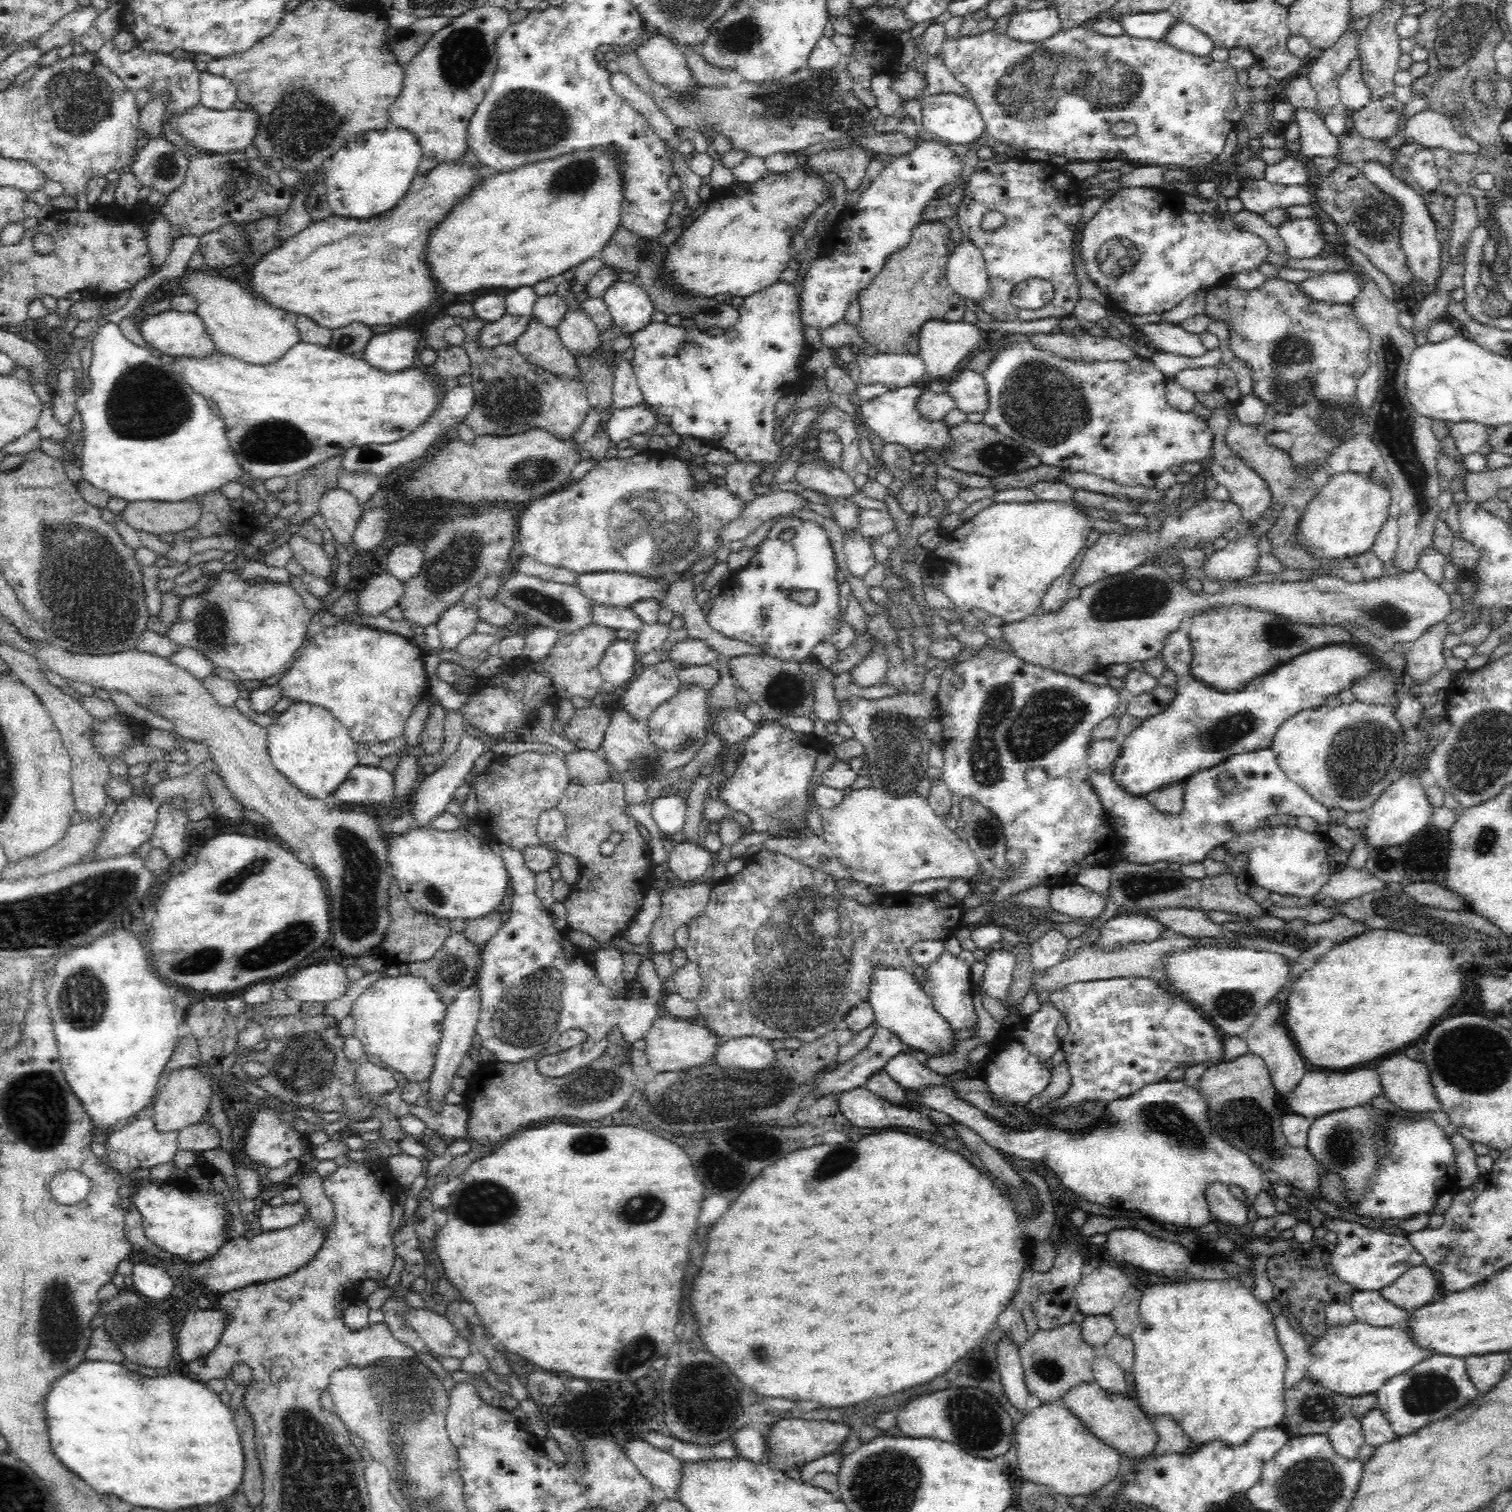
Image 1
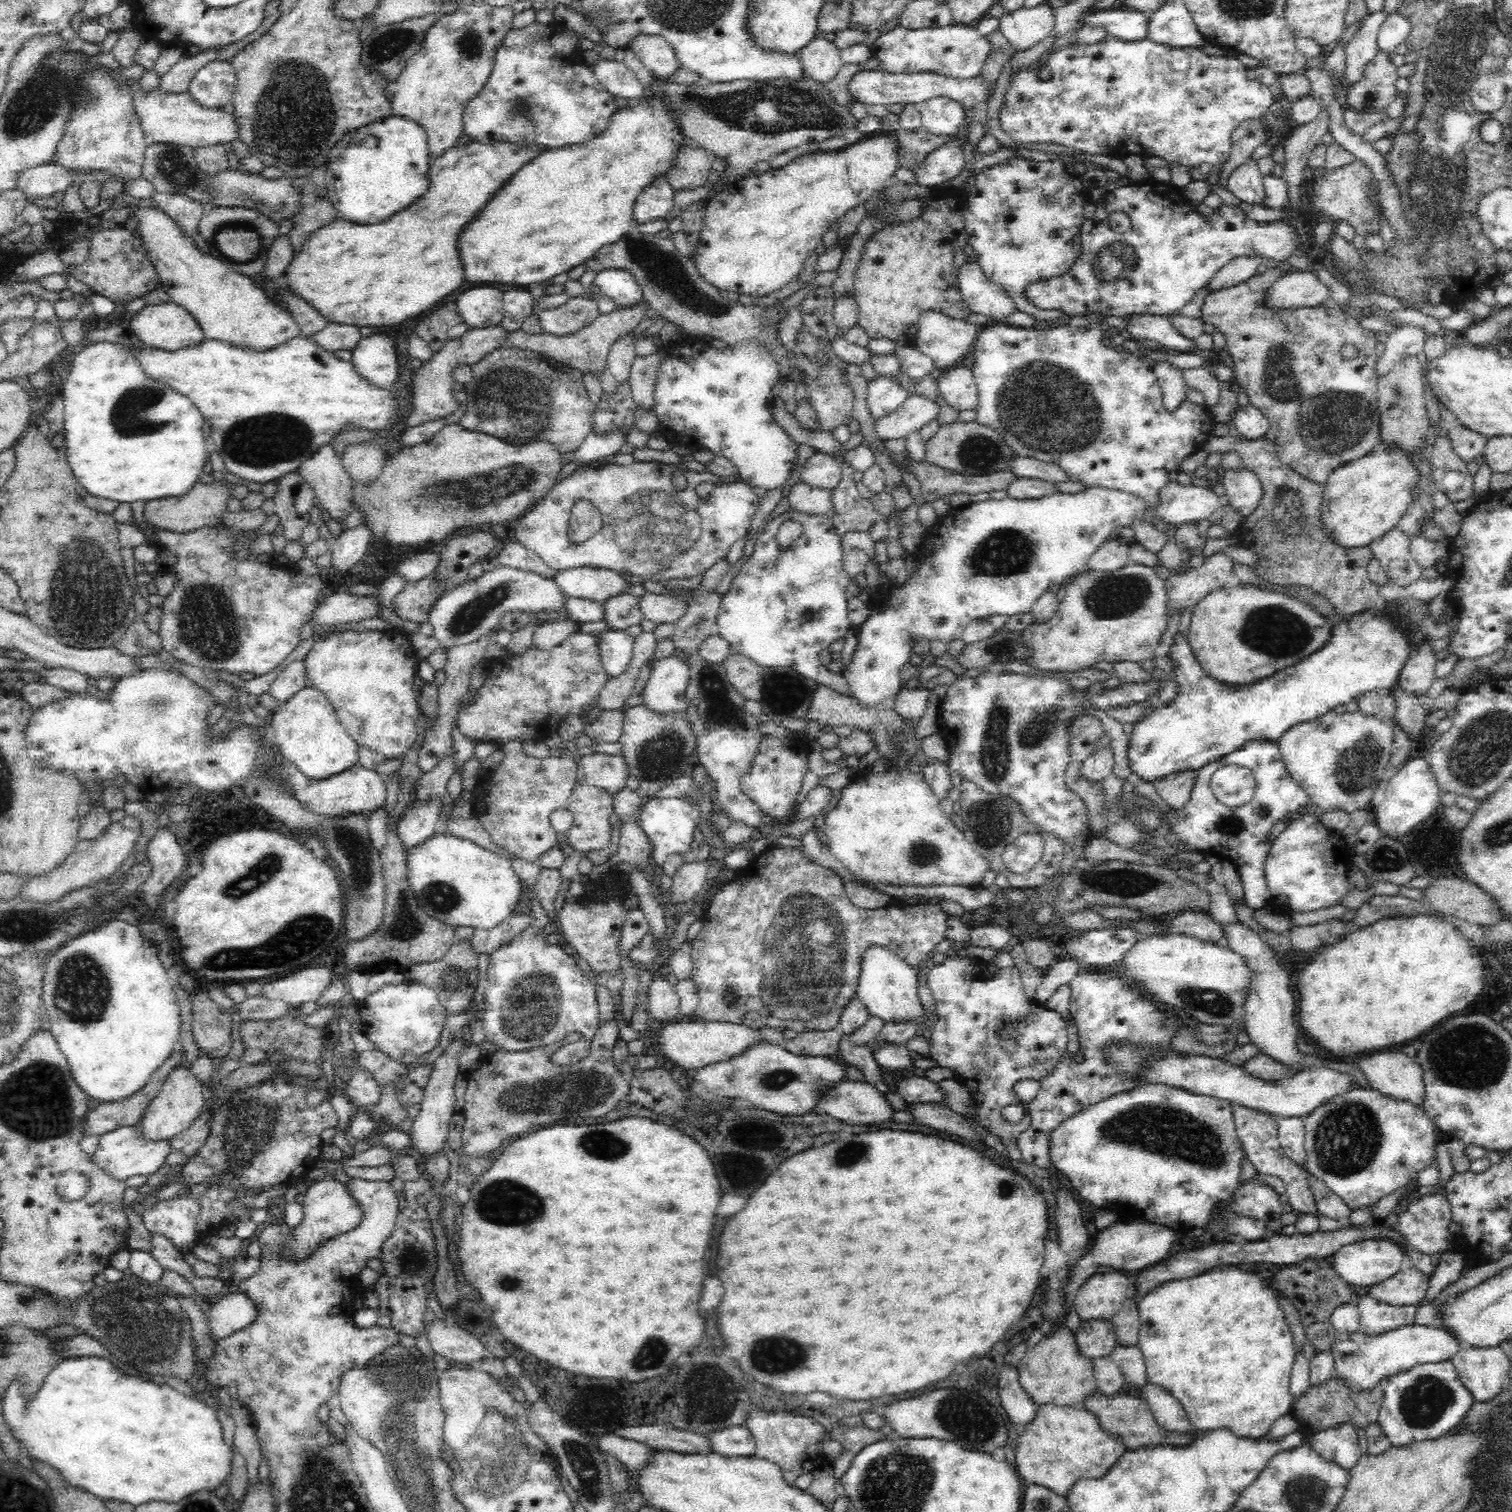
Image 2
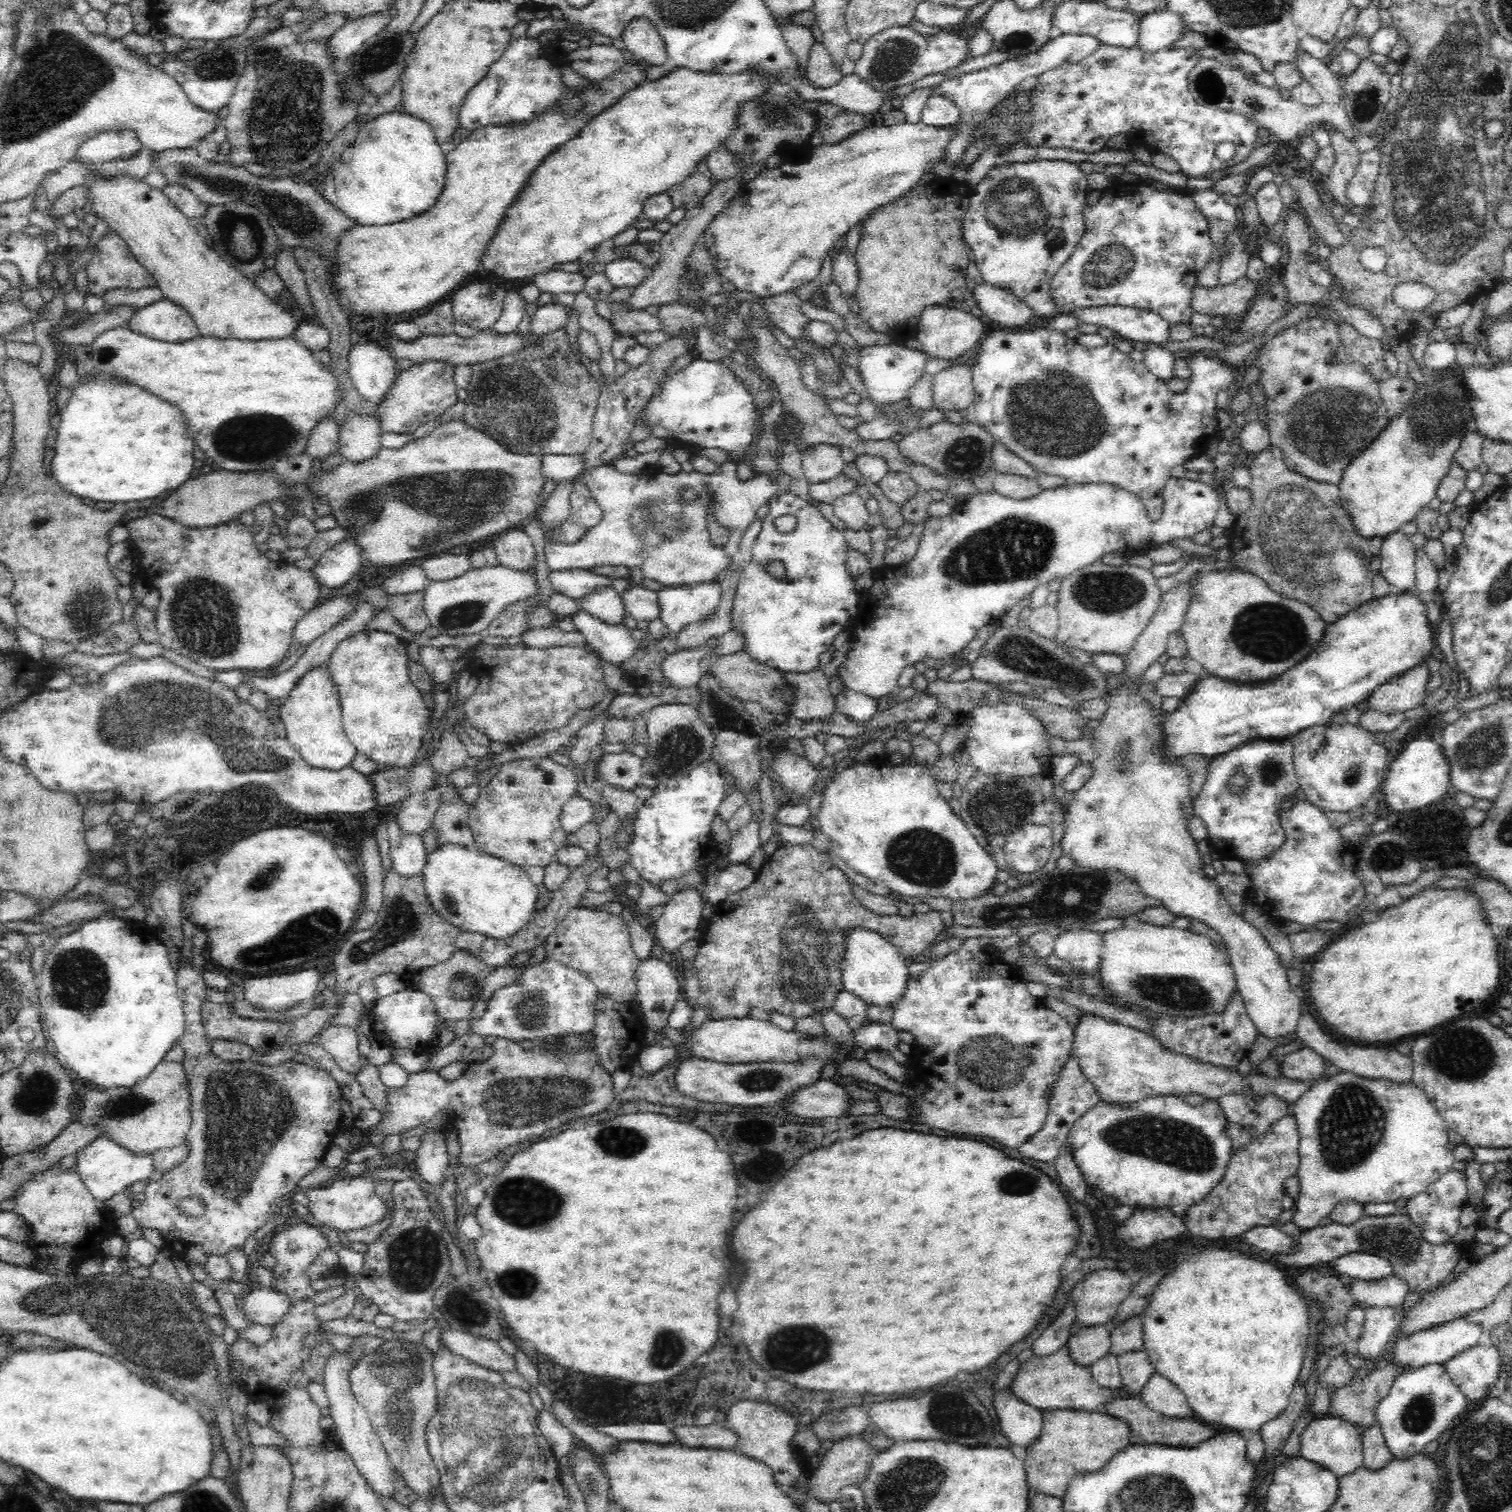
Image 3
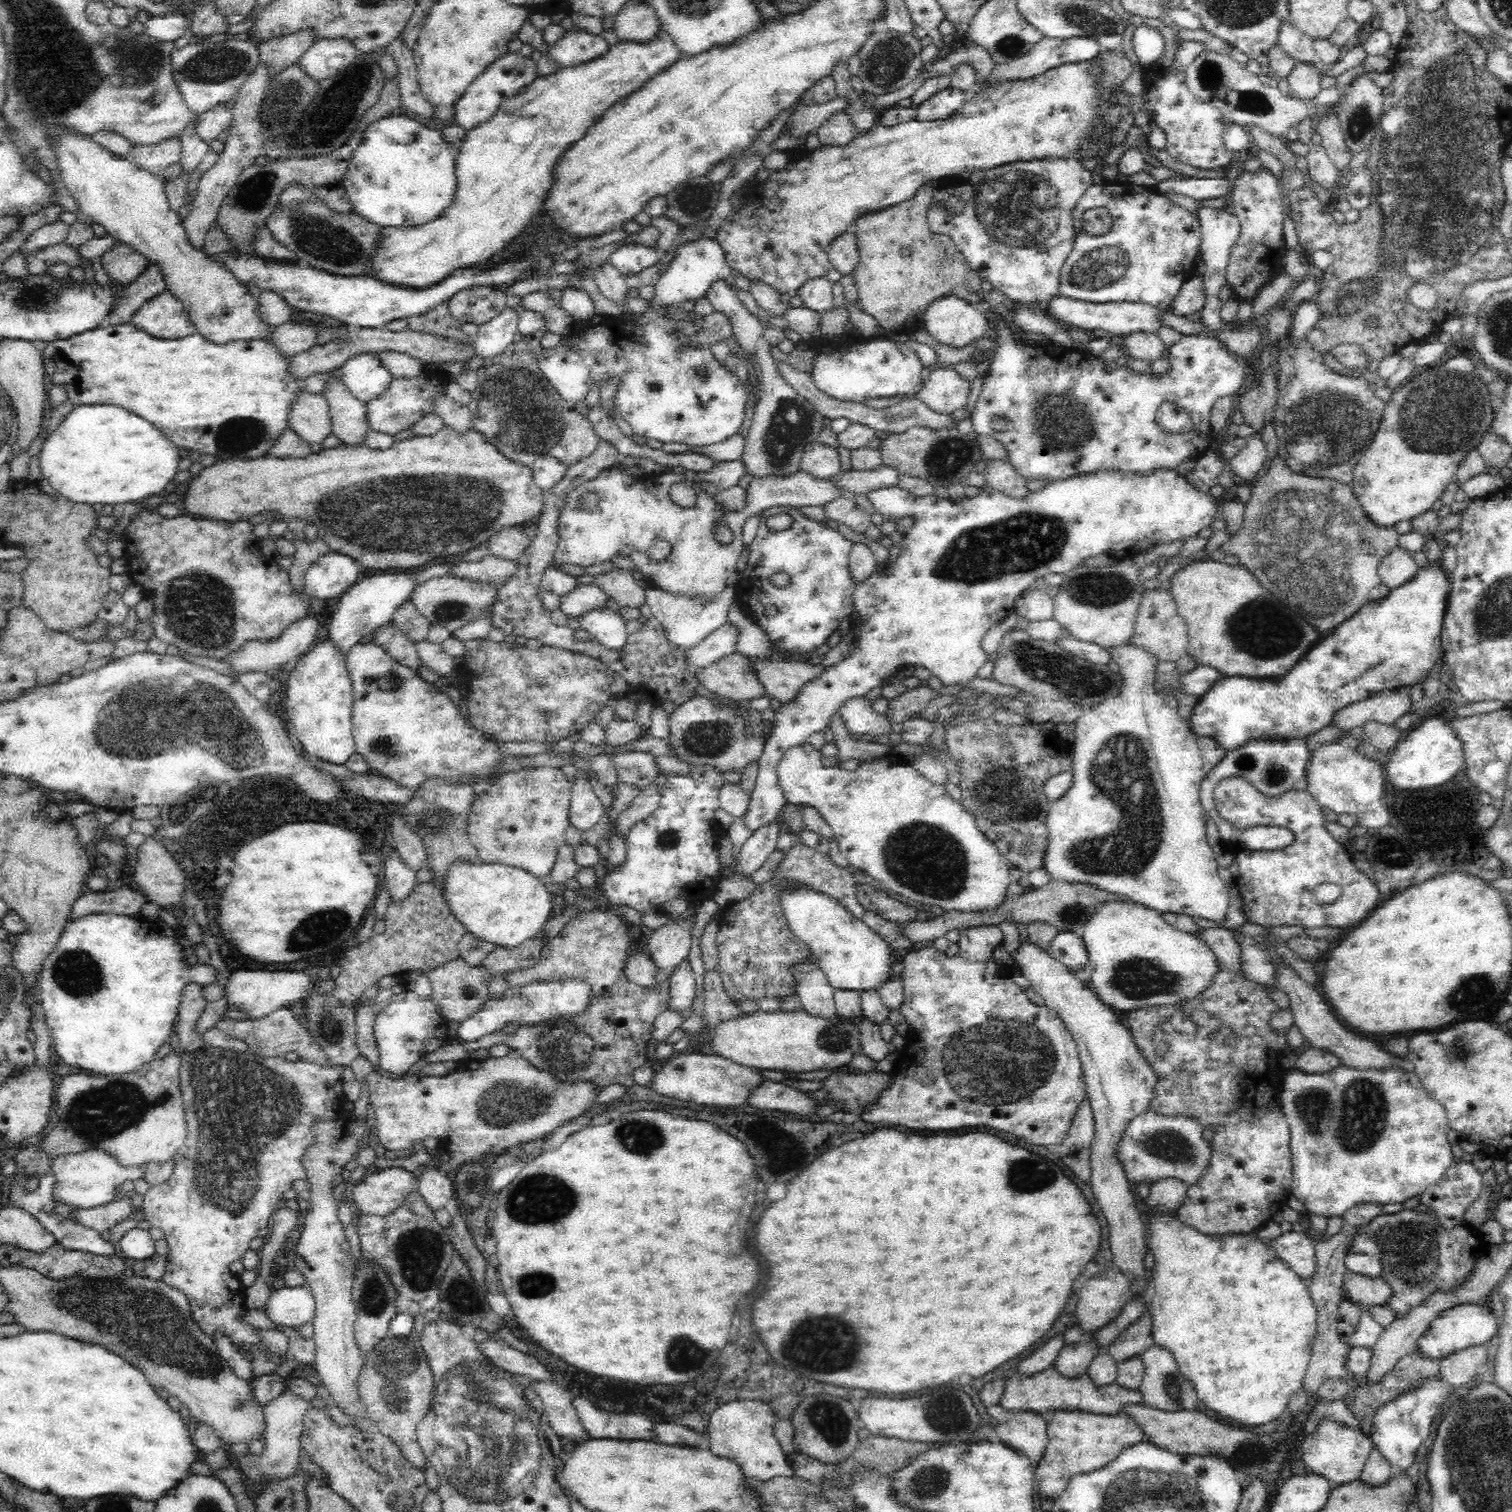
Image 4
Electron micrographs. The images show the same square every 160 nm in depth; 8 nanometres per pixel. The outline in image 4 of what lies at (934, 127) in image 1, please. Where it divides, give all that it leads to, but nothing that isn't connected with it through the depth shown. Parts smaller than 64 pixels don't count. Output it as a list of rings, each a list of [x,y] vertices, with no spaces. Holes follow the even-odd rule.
[[[948,87],[932,94],[916,108],[915,120],[919,122],[945,120],[953,116],[964,104],[968,94],[955,87]]]

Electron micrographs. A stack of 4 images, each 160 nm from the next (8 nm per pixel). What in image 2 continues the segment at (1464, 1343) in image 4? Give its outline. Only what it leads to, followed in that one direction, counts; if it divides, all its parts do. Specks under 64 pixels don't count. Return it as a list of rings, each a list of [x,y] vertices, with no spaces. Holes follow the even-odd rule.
[[[1415,1324],[1392,1329],[1390,1332],[1376,1336],[1368,1336],[1360,1331],[1350,1333],[1350,1336],[1346,1336],[1346,1333],[1337,1334],[1336,1342],[1342,1342],[1342,1340],[1352,1340],[1358,1346],[1358,1354],[1340,1354],[1338,1348],[1334,1346],[1331,1353],[1335,1360],[1335,1377],[1353,1390],[1362,1391],[1370,1390],[1388,1377],[1399,1372],[1406,1372],[1419,1364],[1450,1361],[1462,1349],[1457,1339],[1444,1328]]]

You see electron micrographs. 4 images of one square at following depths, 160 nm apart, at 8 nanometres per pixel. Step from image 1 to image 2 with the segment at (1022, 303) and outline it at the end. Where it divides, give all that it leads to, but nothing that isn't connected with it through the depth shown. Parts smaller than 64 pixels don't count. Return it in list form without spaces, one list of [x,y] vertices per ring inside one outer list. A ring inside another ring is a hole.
[[[1158,181],[1131,183],[1130,185],[1102,192],[1097,199],[1098,206],[1092,217],[1086,218],[1081,226],[1080,250],[1075,264],[1063,275],[1050,277],[1032,283],[1026,290],[1027,298],[1042,310],[1059,310],[1068,316],[1099,315],[1160,315],[1168,317],[1182,310],[1191,298],[1214,278],[1216,272],[1230,260],[1240,256],[1260,257],[1262,260],[1274,260],[1286,264],[1294,250],[1302,244],[1298,232],[1286,222],[1271,221],[1259,223],[1246,217],[1240,207],[1224,205],[1218,209],[1218,216],[1210,222],[1194,210],[1181,190],[1172,184],[1161,184]],[[1111,211],[1124,212],[1130,216],[1131,230],[1127,233],[1116,233],[1108,225]]]

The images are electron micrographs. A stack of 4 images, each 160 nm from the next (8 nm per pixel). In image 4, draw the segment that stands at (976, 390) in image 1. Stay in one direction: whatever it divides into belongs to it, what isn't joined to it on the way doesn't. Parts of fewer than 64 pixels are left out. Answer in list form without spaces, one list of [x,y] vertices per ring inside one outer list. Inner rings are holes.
[[[938,369],[922,384],[916,398],[934,412],[951,414],[967,404],[968,394],[970,383],[962,379],[959,373],[954,369]]]

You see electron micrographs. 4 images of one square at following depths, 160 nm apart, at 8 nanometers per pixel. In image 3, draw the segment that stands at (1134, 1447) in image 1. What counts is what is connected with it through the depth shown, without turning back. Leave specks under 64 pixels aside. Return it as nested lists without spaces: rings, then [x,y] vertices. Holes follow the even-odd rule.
[[[1141,1399],[1110,1400],[1108,1404],[1104,1405],[1103,1412],[1124,1421],[1129,1426],[1131,1445],[1158,1444],[1171,1445],[1174,1448],[1196,1448],[1202,1441],[1216,1437],[1220,1432],[1220,1430],[1212,1429],[1212,1426],[1200,1424],[1195,1419],[1175,1419],[1163,1416],[1147,1408]]]

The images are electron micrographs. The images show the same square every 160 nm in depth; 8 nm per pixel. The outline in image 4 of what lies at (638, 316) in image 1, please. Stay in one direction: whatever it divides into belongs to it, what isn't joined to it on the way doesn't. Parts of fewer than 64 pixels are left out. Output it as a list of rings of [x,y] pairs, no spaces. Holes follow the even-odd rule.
[[[625,242],[610,256],[609,264],[624,276],[635,275],[659,263],[662,253],[654,246]]]

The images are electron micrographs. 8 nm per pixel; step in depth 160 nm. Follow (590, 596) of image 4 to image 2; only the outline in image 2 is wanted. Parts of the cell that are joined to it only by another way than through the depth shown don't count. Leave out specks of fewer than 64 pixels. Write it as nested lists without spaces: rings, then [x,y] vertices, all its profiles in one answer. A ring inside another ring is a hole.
[[[623,593],[614,596],[601,606],[604,610],[603,620],[610,629],[624,630],[628,626],[640,624],[643,620],[637,598],[630,594]]]

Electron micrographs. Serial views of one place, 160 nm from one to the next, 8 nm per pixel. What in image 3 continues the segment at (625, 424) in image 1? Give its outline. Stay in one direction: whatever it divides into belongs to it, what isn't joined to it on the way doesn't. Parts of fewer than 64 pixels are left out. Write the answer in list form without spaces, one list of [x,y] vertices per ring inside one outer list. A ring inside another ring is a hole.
[[[543,455],[541,469],[544,481],[552,481],[556,484],[564,484],[572,481],[581,473],[583,468],[582,455]]]

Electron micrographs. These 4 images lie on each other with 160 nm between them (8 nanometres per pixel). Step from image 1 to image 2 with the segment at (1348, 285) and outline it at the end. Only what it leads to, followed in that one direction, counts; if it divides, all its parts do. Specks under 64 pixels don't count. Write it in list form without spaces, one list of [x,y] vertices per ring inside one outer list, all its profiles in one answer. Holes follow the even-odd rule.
[[[1285,268],[1278,280],[1272,283],[1270,290],[1266,292],[1266,304],[1272,309],[1297,309],[1320,306],[1326,298],[1329,298],[1328,288],[1316,277],[1316,274],[1308,271],[1300,271]]]

